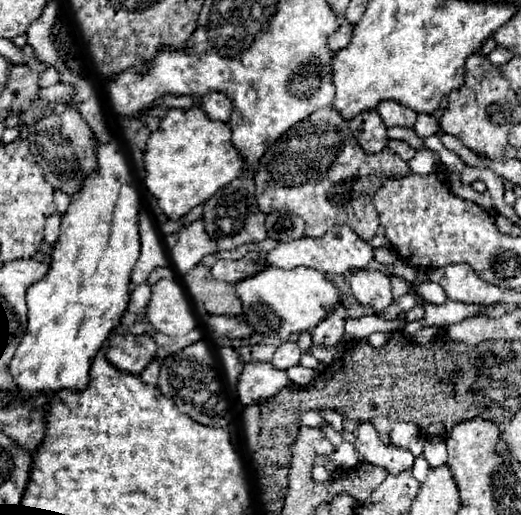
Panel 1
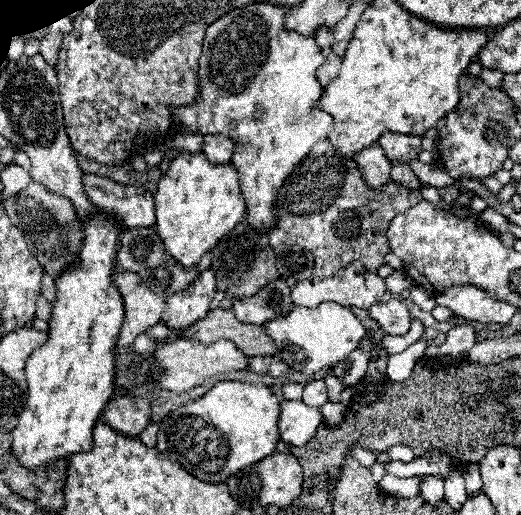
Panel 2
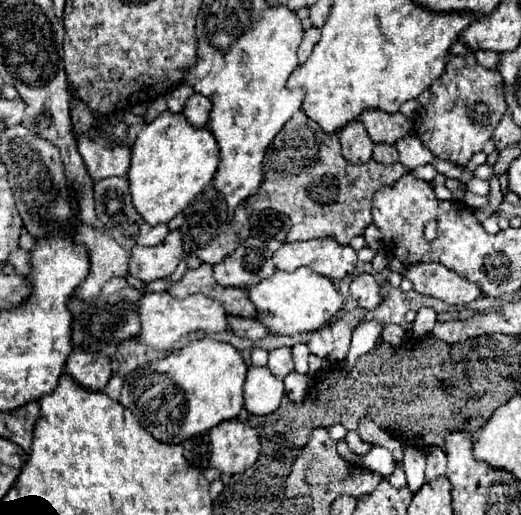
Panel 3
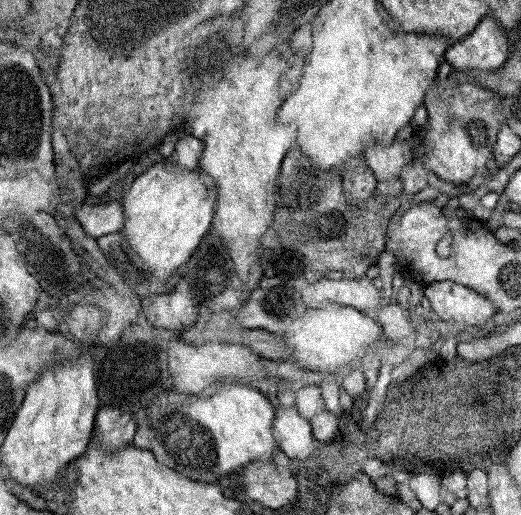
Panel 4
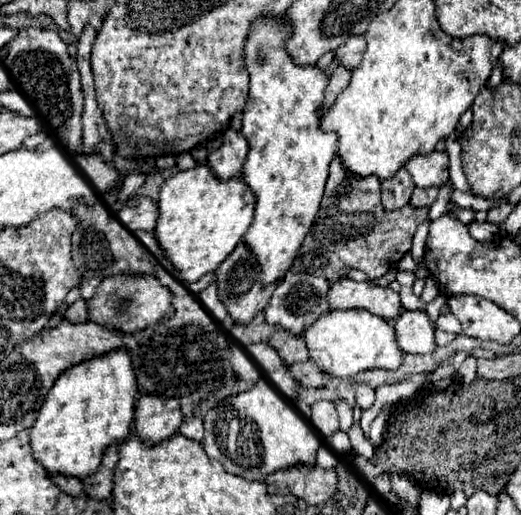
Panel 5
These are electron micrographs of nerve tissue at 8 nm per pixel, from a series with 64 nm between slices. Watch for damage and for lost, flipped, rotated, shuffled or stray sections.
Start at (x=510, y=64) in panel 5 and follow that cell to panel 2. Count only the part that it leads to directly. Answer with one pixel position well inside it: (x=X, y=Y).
(x=510, y=48)

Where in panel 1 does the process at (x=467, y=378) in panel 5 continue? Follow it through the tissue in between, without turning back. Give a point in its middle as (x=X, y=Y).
(x=435, y=316)

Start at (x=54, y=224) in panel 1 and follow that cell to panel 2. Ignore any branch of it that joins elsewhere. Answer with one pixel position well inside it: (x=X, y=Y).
(x=43, y=309)

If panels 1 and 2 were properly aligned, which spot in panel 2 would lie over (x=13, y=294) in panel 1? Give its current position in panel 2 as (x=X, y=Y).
(x=9, y=363)

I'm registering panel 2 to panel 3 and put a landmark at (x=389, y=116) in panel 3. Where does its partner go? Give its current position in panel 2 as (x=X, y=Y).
(x=408, y=142)

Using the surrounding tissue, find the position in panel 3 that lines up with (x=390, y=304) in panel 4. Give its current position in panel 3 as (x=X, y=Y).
(x=368, y=279)

